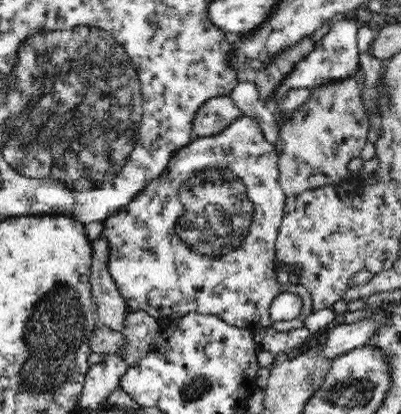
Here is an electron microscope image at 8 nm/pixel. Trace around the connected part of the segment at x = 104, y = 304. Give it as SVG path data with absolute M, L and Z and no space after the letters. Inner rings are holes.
M104 232L92 242L91 291L100 322L110 330L122 332L126 324L127 304L108 268L110 245Z

